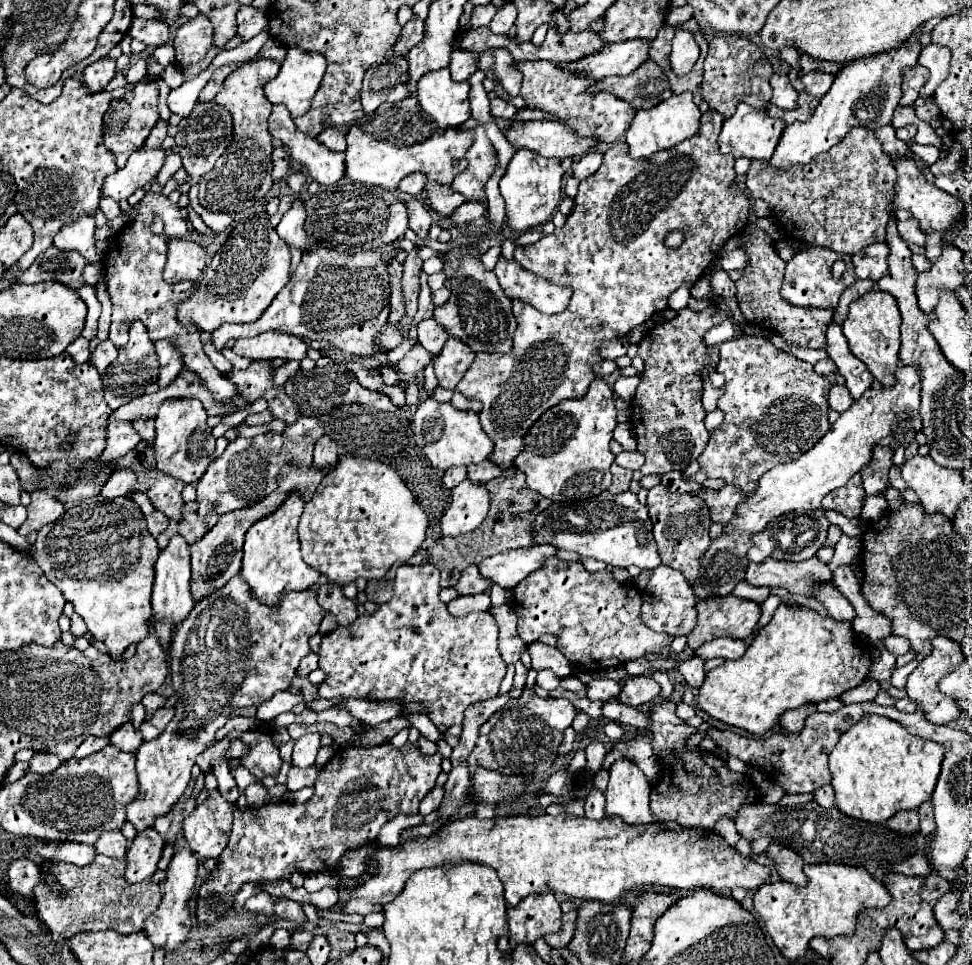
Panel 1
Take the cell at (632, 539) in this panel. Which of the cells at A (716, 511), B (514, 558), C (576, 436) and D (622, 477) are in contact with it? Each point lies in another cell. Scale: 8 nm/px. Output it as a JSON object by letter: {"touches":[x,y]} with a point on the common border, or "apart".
{"A":"apart","B":{"touches":[545,544]},"C":{"touches":[579,501]},"D":{"touches":[618,493]}}

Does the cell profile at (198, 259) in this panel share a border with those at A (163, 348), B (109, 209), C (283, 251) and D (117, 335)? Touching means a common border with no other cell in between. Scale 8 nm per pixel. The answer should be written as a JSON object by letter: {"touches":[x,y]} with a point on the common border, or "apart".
{"A":"apart","B":"apart","C":{"touches":[202,274]},"D":{"touches":[166,263]}}

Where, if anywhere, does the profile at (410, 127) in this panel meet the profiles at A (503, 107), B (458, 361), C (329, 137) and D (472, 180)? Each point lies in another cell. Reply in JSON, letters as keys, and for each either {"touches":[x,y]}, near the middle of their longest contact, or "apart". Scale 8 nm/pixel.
{"A":"apart","B":"apart","C":{"touches":[345,139]},"D":{"touches":[467,162]}}

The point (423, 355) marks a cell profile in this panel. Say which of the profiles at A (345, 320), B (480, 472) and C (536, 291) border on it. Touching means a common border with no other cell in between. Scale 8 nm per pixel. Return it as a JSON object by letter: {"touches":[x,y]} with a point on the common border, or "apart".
{"A":"apart","B":"apart","C":"apart"}

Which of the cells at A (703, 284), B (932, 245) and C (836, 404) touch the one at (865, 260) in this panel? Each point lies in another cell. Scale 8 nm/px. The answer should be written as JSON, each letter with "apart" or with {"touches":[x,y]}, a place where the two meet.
{"A":"apart","B":"apart","C":"apart"}

